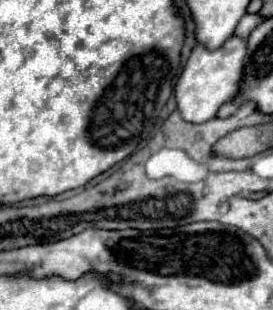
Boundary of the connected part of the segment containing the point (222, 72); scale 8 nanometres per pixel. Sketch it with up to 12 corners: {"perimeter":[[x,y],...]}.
{"perimeter":[[246,38],[198,44],[176,88],[186,122],[216,118],[238,96]]}

